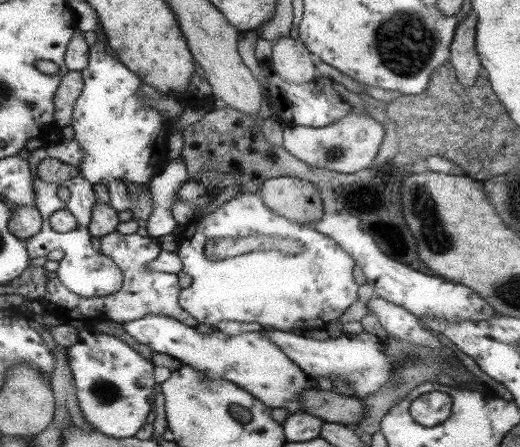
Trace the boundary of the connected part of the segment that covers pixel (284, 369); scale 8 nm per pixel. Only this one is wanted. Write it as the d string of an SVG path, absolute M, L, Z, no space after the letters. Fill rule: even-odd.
M147 313L144 317L121 324L121 328L134 341L146 345L153 352L172 357L184 365L189 365L198 370L205 378L222 379L235 383L238 387L244 388L249 394L264 402L264 405L271 407L283 407L288 411L288 416L293 413L300 413L299 404L300 390L316 388L316 378L306 375L292 361L276 347L267 337L260 335L259 332L249 331L238 335L224 335L219 331L213 331L210 335L204 335L194 331L193 327L188 327L173 317L160 315L159 313Z

